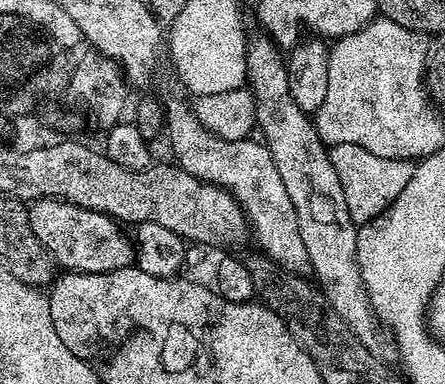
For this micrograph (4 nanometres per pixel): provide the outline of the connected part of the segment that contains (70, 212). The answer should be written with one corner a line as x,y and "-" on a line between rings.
41,197
29,206
29,211
36,239
44,243
46,250
63,270
76,273
111,273
127,268
135,260
135,246
128,240
127,234
125,237
118,230
121,229
119,222
106,213
60,201
57,197

